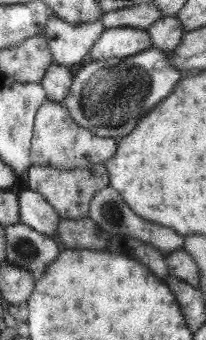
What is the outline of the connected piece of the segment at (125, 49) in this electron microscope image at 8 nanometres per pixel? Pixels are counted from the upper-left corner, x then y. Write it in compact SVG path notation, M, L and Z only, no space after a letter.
M129 27L105 29L98 41L91 46L91 60L101 61L109 58L127 58L149 50L151 41L145 30Z

